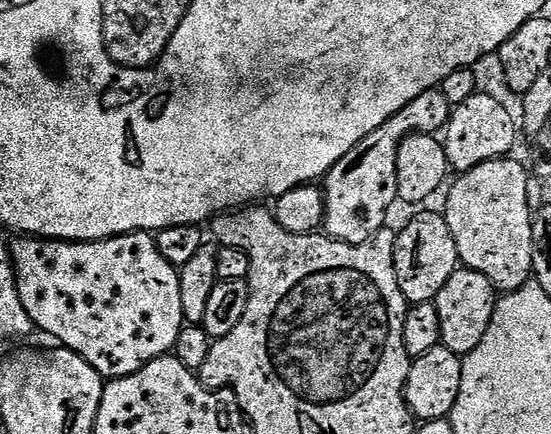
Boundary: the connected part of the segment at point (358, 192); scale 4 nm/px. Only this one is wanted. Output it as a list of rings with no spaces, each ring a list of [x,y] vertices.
[[[439,88],[422,91],[422,95],[418,95],[418,99],[410,99],[410,103],[406,103],[406,107],[402,107],[402,111],[390,115],[390,119],[386,119],[386,123],[382,123],[382,127],[370,131],[370,135],[366,135],[366,139],[362,139],[362,143],[358,143],[358,147],[350,147],[350,151],[346,151],[346,155],[342,155],[342,159],[338,159],[338,163],[334,163],[332,170],[324,174],[322,178],[323,232],[336,241],[346,242],[347,245],[361,245],[370,240],[380,229],[385,228],[387,221],[384,220],[388,217],[388,208],[391,207],[393,198],[391,196],[389,196],[390,198],[372,197],[372,192],[380,193],[383,189],[395,190],[396,152],[404,138],[415,133],[439,134],[448,123],[449,112],[450,106],[446,95],[440,92]]]

